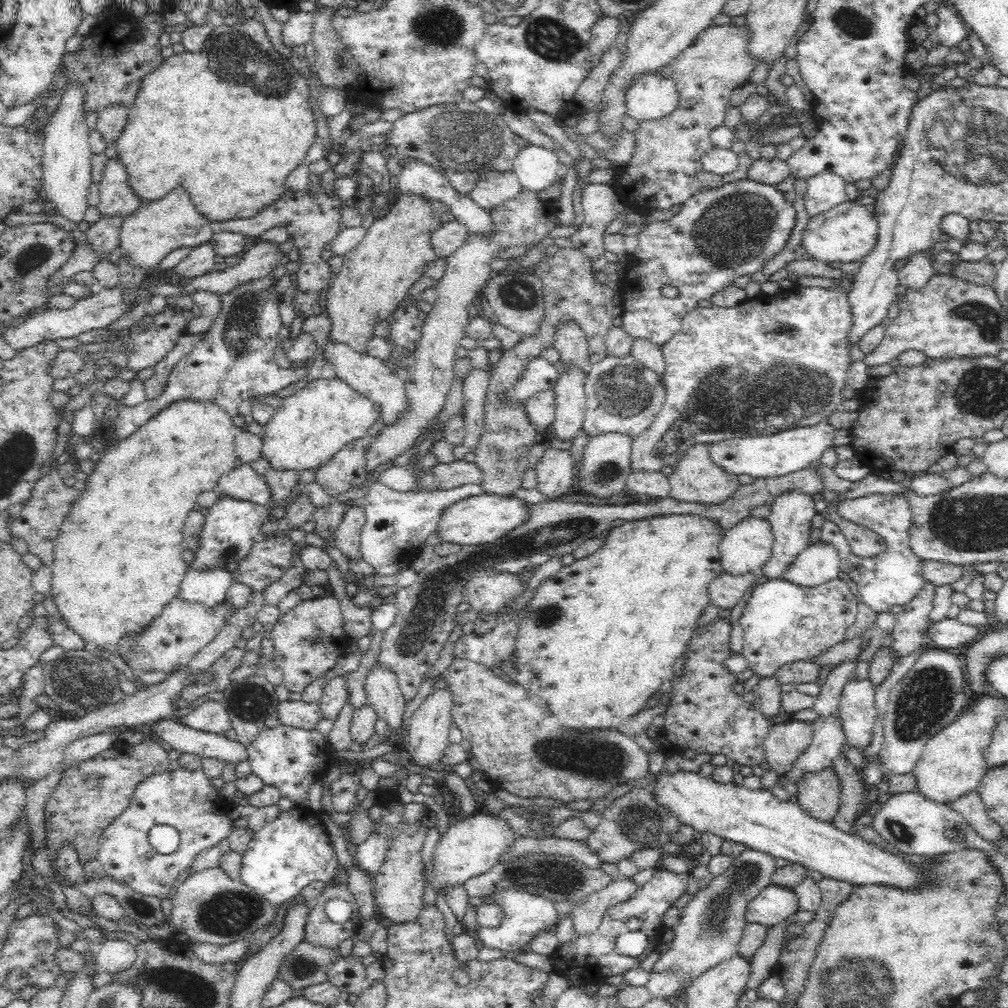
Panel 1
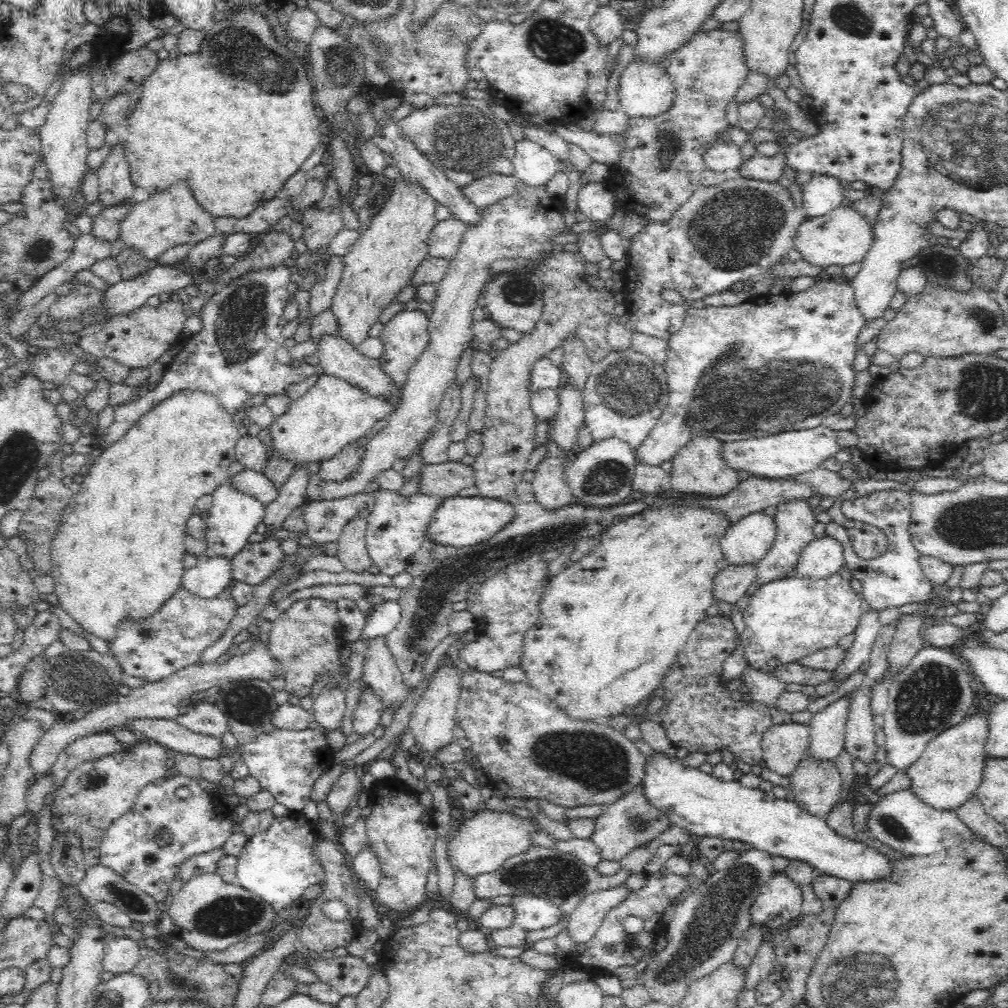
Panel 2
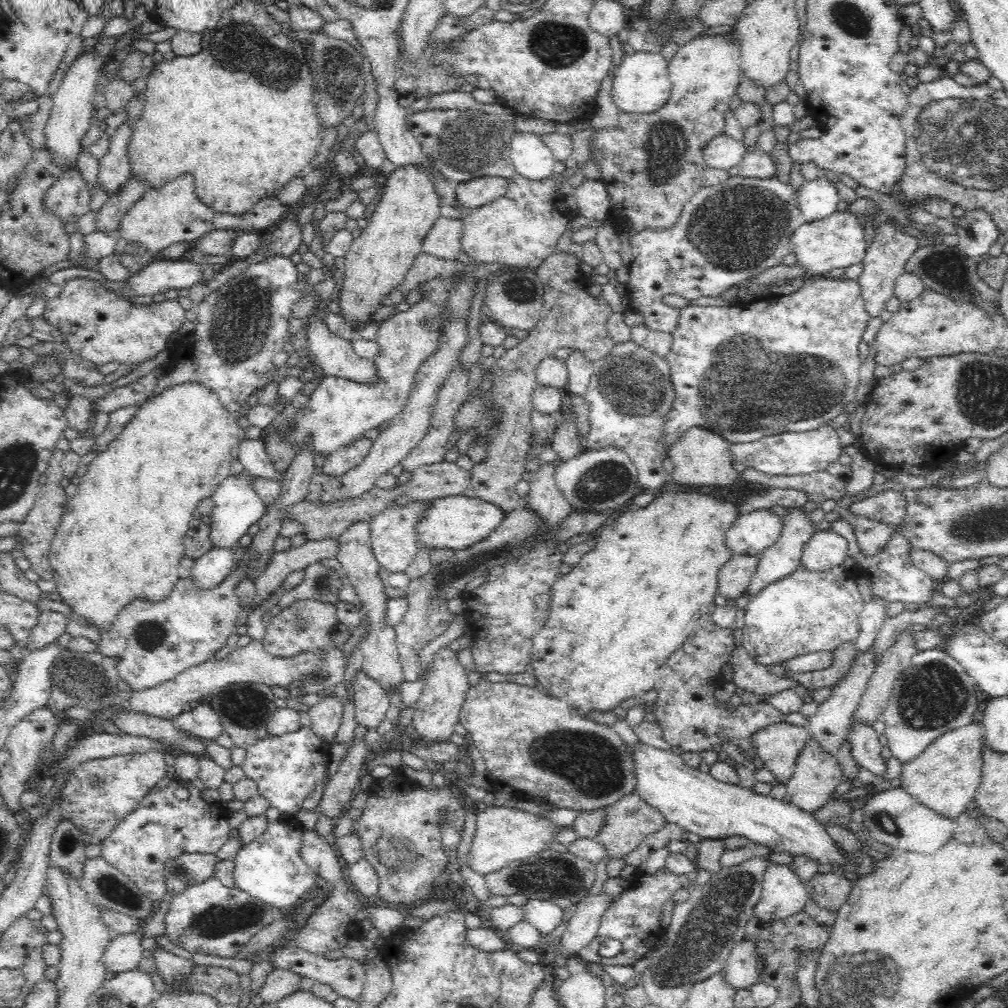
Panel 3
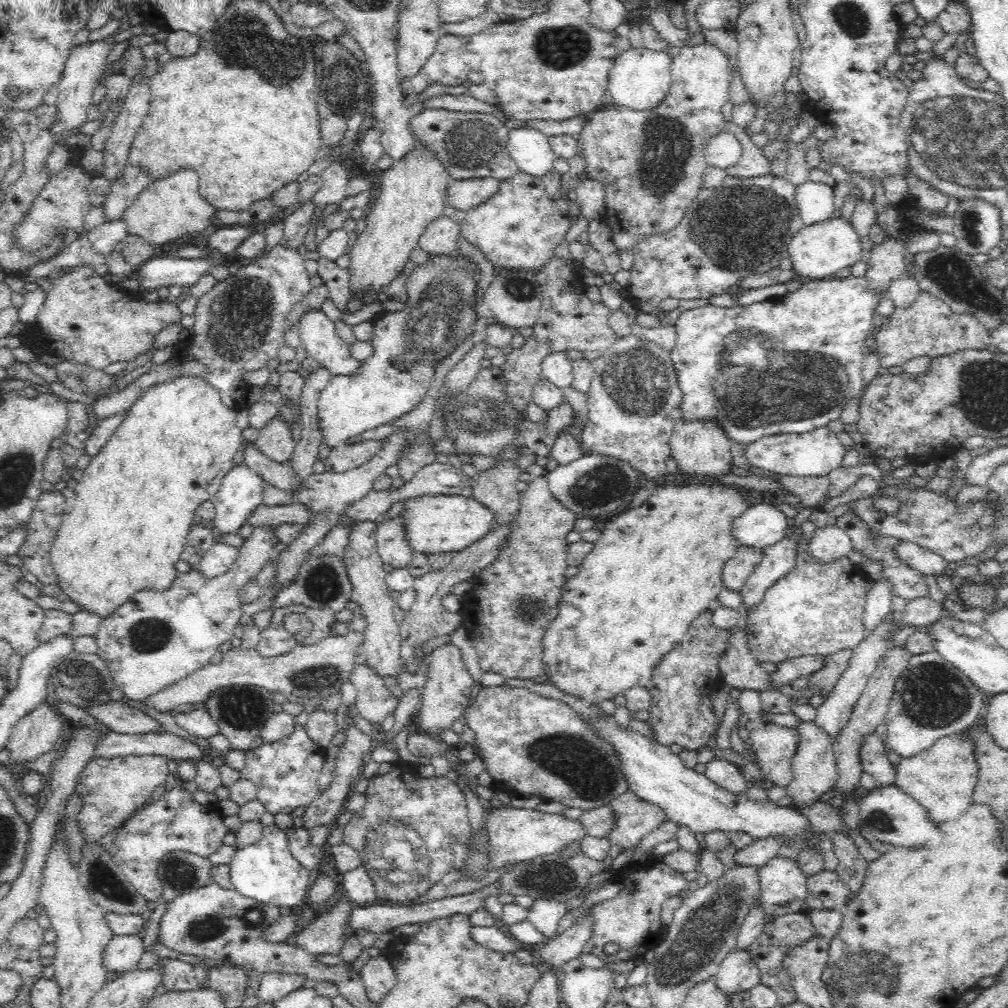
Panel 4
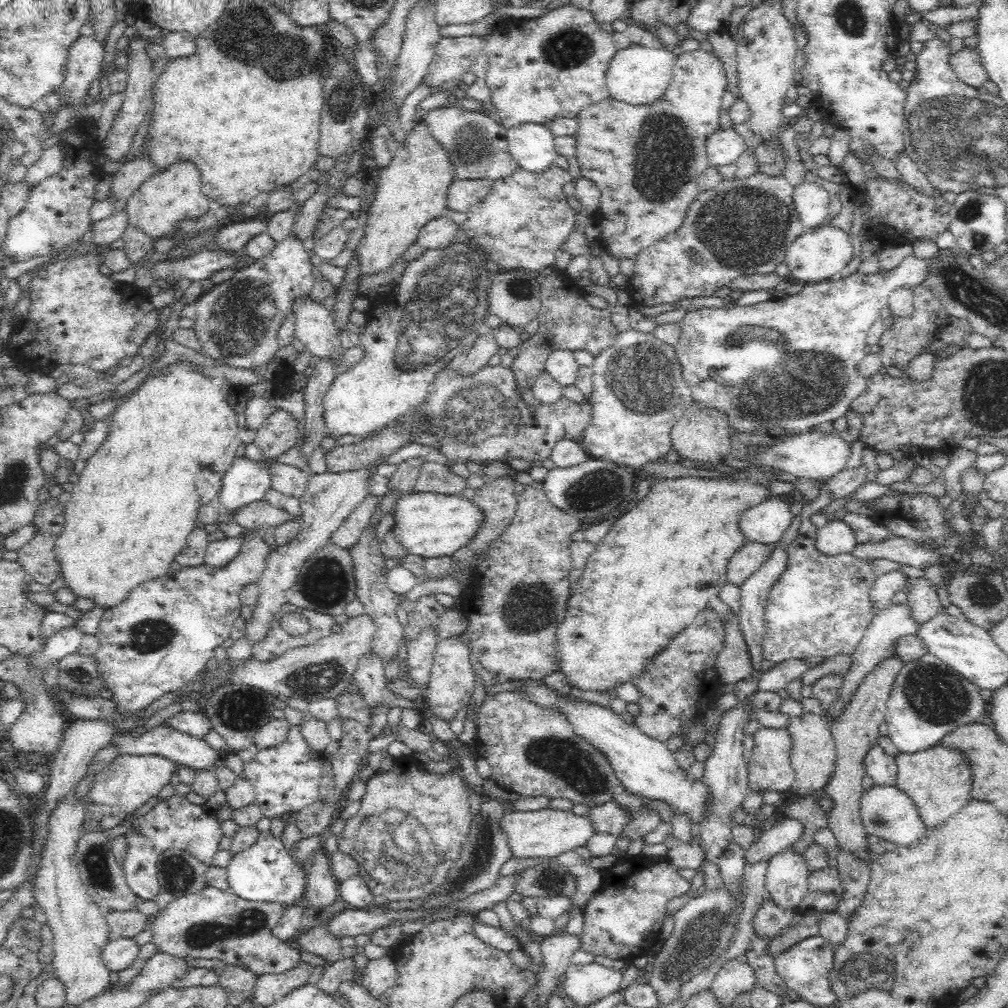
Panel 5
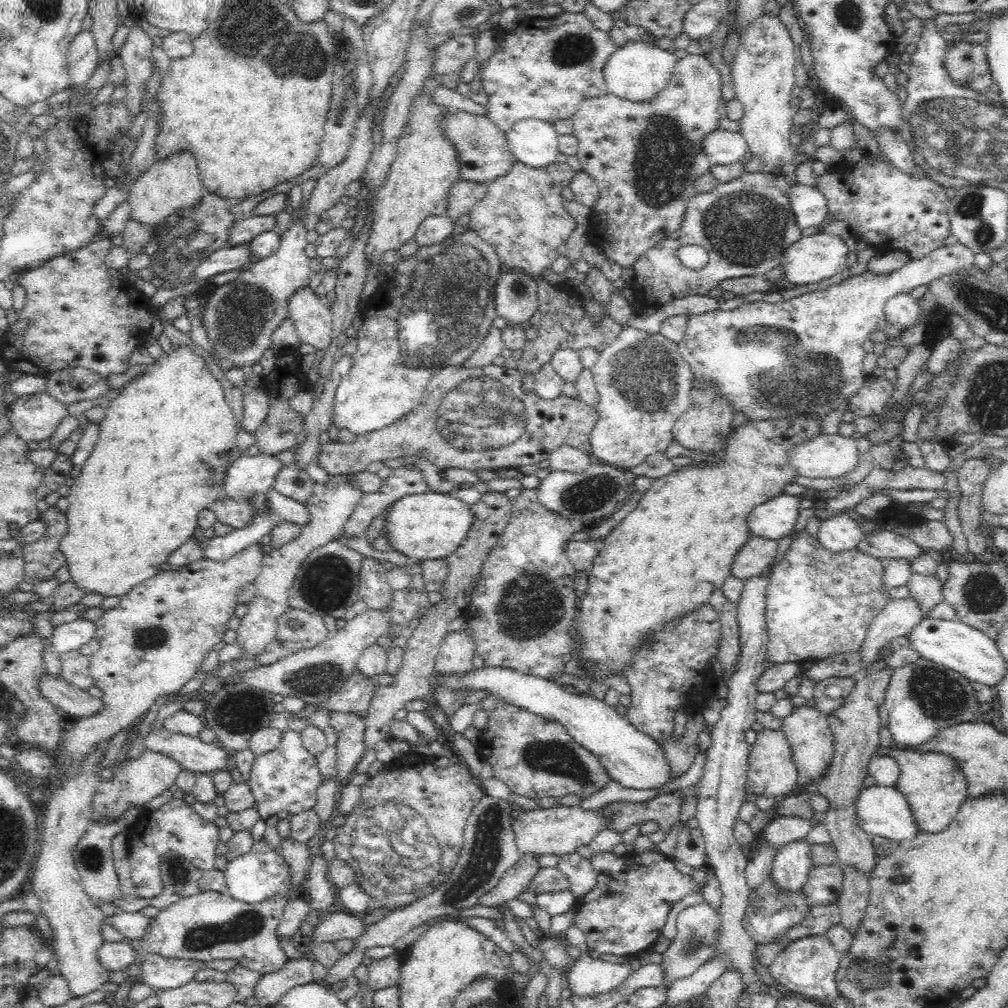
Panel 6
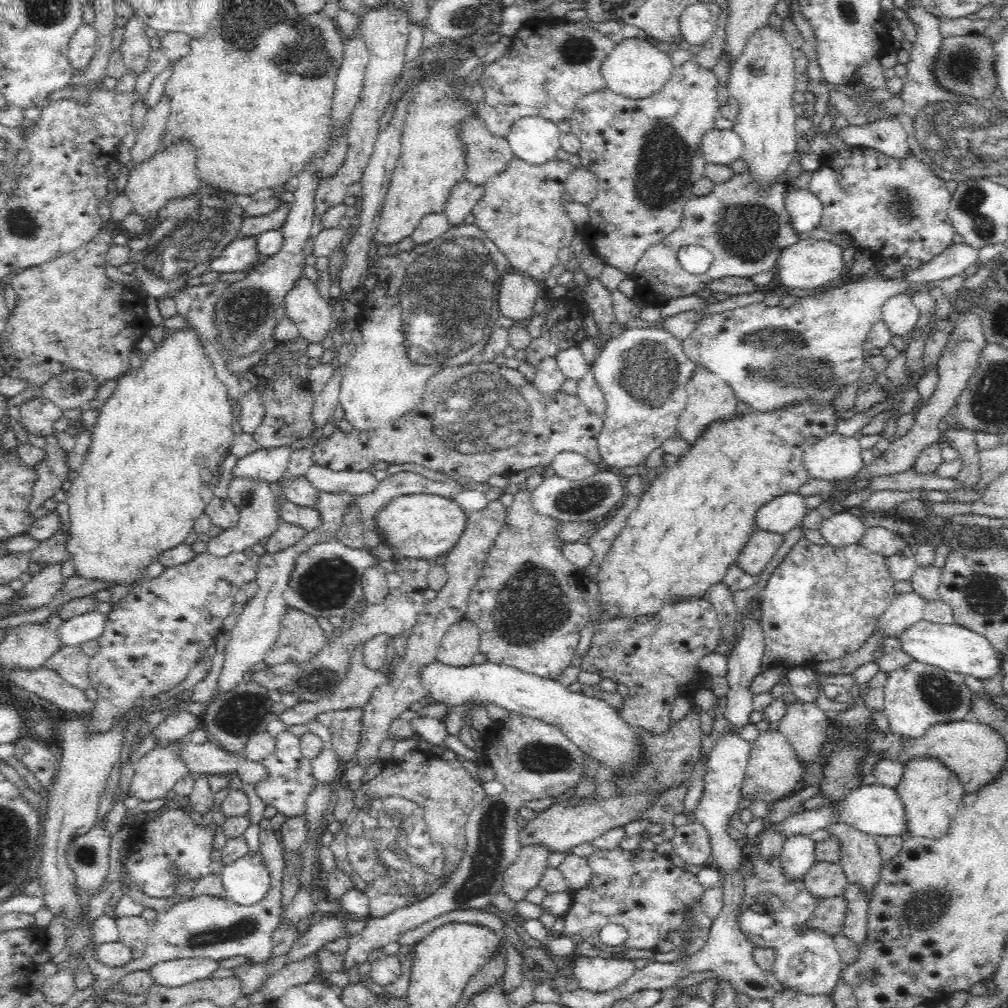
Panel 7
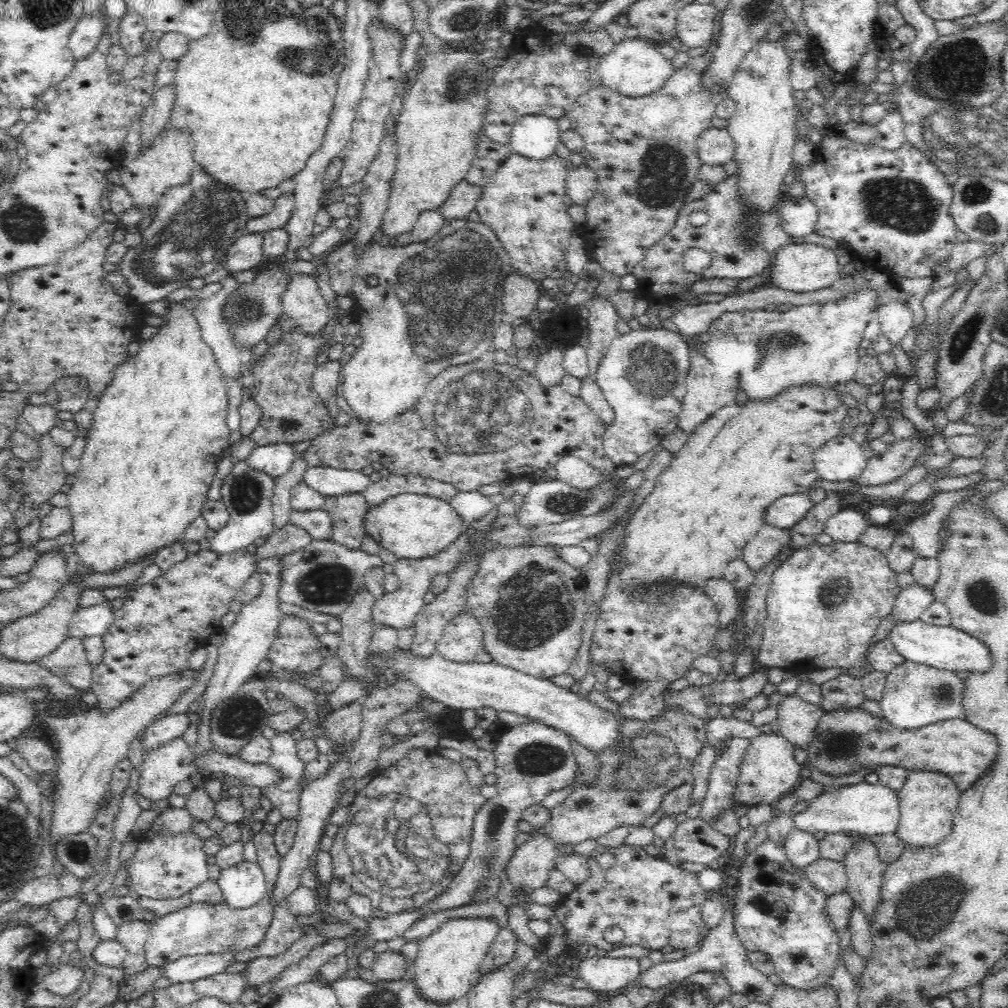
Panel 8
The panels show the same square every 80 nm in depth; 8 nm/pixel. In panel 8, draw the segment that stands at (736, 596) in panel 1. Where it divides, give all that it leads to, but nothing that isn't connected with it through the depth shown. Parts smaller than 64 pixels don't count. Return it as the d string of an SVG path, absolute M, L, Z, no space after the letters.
M765 522L752 540L743 547L741 558L756 573L762 570L770 560L775 559L788 546L790 540L790 527L780 528Z

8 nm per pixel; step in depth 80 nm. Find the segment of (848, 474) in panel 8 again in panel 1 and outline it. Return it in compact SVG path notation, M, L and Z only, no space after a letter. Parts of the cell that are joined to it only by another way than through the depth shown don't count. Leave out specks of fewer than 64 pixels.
M825 421L814 426L786 429L770 436L747 436L721 440L710 446L712 460L730 474L747 474L752 478L779 477L812 468L829 448L835 446L836 429Z

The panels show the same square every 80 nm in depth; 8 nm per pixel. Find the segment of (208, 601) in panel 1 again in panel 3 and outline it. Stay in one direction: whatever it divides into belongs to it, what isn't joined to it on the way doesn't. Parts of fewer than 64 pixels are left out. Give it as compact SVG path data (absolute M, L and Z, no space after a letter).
M212 548L194 562L190 577L202 588L214 588L234 568L236 561L234 552L235 548Z

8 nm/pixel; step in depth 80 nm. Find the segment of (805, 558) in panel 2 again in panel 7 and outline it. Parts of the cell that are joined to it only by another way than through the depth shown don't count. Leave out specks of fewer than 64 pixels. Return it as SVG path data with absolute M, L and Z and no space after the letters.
M841 509L822 523L819 532L832 546L846 547L859 543L865 530L866 525L860 517Z

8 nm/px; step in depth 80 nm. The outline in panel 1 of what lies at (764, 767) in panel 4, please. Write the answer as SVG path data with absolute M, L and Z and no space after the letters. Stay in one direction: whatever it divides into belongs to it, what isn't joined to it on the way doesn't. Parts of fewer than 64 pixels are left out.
M790 720L774 724L764 738L765 761L777 776L792 772L796 760L810 746L813 722Z

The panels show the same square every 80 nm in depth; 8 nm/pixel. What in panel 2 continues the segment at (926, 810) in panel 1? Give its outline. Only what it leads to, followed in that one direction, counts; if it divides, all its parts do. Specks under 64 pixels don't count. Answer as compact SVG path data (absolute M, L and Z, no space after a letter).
M910 790L892 792L892 794L880 798L880 801L876 804L872 804L868 808L867 827L874 839L891 846L894 851L903 851L907 854L912 853L920 856L936 854L950 848L950 846L954 846L954 844L960 844L962 840L971 838L971 831L958 819L955 812L935 810L921 802Z

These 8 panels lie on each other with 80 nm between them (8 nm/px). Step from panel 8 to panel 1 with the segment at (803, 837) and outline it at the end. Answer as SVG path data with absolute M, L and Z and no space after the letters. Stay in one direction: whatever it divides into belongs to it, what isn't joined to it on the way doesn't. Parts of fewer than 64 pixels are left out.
M770 884L748 903L745 917L750 924L758 923L770 928L798 911L799 901L793 889Z

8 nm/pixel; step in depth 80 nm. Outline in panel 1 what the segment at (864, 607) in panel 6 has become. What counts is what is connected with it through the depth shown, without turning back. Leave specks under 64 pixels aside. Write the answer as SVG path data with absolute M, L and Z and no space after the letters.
M836 577L818 584L818 586L802 586L789 580L761 580L753 587L751 597L742 611L739 622L743 628L743 658L753 674L773 676L785 664L806 661L822 654L834 644L844 641L845 632L852 627L859 611L859 596L854 595L845 580Z

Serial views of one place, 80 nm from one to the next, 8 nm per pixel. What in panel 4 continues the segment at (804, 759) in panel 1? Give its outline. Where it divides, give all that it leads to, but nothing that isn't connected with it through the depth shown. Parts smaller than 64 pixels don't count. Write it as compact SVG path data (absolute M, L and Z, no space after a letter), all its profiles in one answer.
M888 612L870 632L859 642L858 646L852 651L848 658L846 666L843 668L842 676L836 683L836 686L830 691L830 694L824 699L823 704L817 708L815 716L815 725L819 726L824 732L827 732L832 738L836 736L838 730L842 730L846 726L846 720L852 712L852 706L856 704L858 696L862 694L866 682L874 670L876 670L877 662L891 648L891 638L899 630L903 628L913 627L911 624L903 624L897 618L900 612Z

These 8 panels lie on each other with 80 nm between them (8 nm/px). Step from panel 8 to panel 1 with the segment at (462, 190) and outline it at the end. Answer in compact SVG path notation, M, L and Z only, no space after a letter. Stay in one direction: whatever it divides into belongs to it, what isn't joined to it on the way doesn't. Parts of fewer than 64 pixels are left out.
M488 171L484 177L479 178L468 196L483 209L494 208L504 200L518 196L521 182L514 171Z

